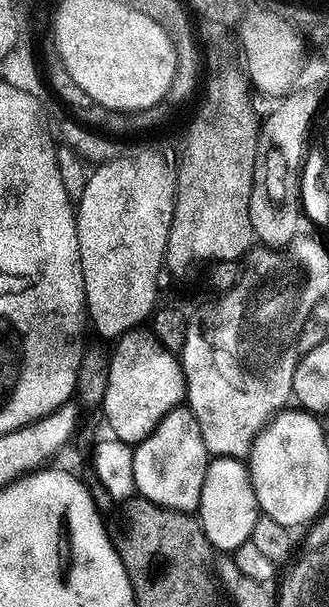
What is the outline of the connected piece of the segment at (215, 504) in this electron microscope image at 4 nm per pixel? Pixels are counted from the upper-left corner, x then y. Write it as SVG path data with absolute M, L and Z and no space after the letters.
M213 457L203 479L203 491L195 513L214 550L232 551L250 540L259 510L248 464L235 457Z

